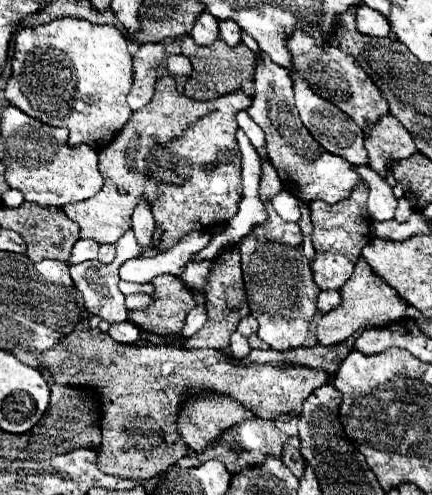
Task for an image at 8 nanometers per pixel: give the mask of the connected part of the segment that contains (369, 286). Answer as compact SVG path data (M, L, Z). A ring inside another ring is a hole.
M365 258L357 260L353 276L345 282L345 286L339 290L339 294L341 294L341 304L337 308L333 308L331 312L327 312L317 326L315 336L317 336L319 344L323 344L323 346L339 344L363 328L383 326L383 324L401 320L401 318L405 318L405 312L409 308L409 304L395 292L395 288L391 288L385 280L381 280L381 276L377 276L373 272L373 268L367 264Z

